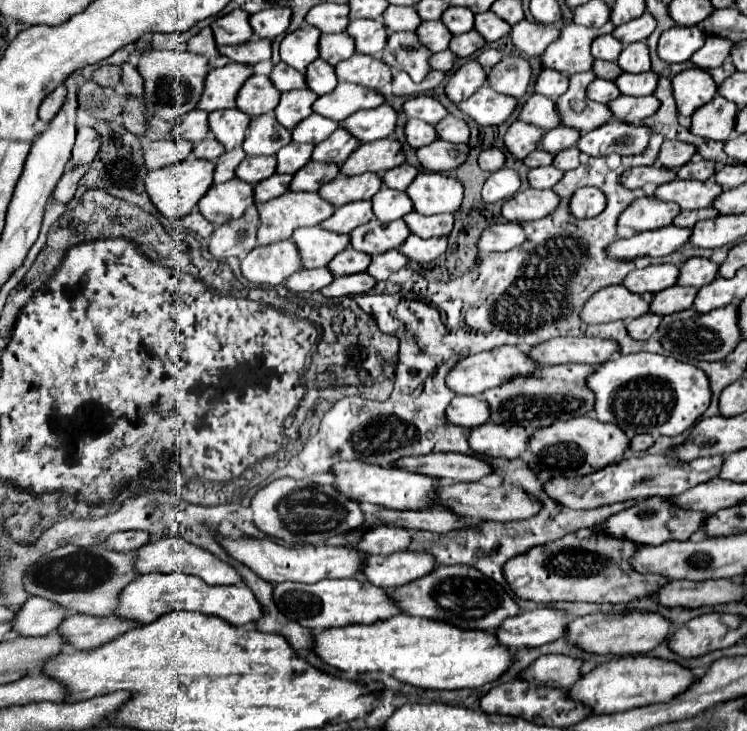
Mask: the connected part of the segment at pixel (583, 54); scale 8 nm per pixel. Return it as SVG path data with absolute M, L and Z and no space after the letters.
M605 24L603 28L583 28L583 26L563 26L555 42L551 42L545 52L539 56L543 68L553 68L565 76L575 72L591 70L593 58L589 52L591 42L599 34L611 34L613 26Z

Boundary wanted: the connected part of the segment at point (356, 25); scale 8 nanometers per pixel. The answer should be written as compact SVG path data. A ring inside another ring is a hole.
M353 20L347 26L347 34L355 40L355 50L369 56L379 56L389 36L381 20Z

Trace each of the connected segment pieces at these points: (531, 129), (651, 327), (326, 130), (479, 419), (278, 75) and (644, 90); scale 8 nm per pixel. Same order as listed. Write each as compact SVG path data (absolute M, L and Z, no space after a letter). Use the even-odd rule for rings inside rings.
M513 122L509 126L509 130L503 136L503 144L505 148L519 160L523 160L529 152L533 152L539 144L543 130L537 126L527 126L525 122Z
M651 312L643 314L627 324L627 334L633 340L647 340L657 330L659 322L661 322L661 316L657 316L657 314L651 314Z
M311 114L299 126L293 128L291 138L293 142L309 142L309 144L319 144L323 142L333 130L337 130L337 122L331 122L329 118L323 118L319 114Z
M455 396L445 410L447 422L463 428L473 428L487 422L487 402L481 396Z
M285 62L275 64L269 76L271 76L273 86L275 86L279 92L289 92L289 90L295 90L295 88L305 88L305 86L307 86L307 84L303 82L303 74L297 72L295 68L287 66Z
M643 72L643 74L621 74L615 80L617 88L625 96L647 96L653 94L657 86L657 76L653 72Z

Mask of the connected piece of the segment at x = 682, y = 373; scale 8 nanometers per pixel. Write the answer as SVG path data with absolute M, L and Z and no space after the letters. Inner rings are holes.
M651 352L613 356L587 376L587 388L595 394L597 420L617 424L627 436L639 432L651 436L683 434L711 402L711 390L703 370L671 356Z

